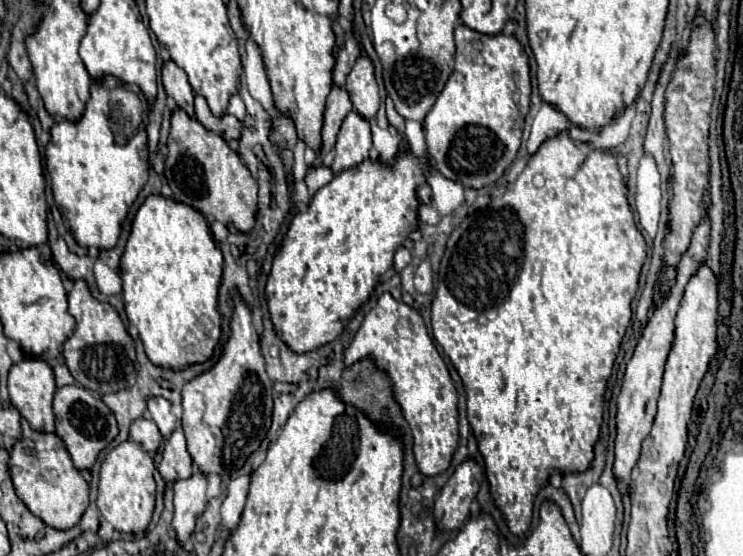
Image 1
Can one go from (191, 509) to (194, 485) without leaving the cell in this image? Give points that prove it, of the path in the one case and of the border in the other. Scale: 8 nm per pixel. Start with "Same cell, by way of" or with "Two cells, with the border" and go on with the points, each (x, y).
Same cell, by way of (193, 497)

